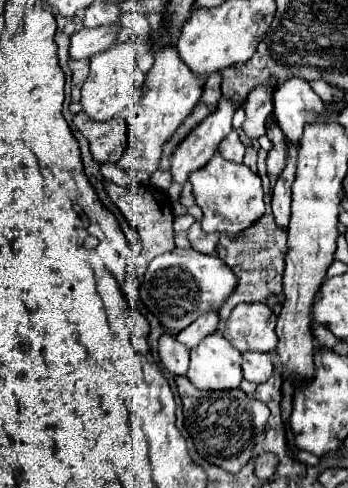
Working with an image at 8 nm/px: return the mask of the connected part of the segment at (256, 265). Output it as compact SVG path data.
M259 148L257 169L258 175L262 180L262 188L265 194L264 201L267 212L255 220L241 236L227 236L221 234L219 244L217 244L217 256L237 274L239 284L235 292L225 300L225 304L219 308L221 324L229 318L229 312L241 304L241 302L261 302L269 294L279 294L281 292L281 280L285 272L285 256L287 256L287 228L277 226L273 212L271 212L272 189L267 174L266 157L267 151Z

